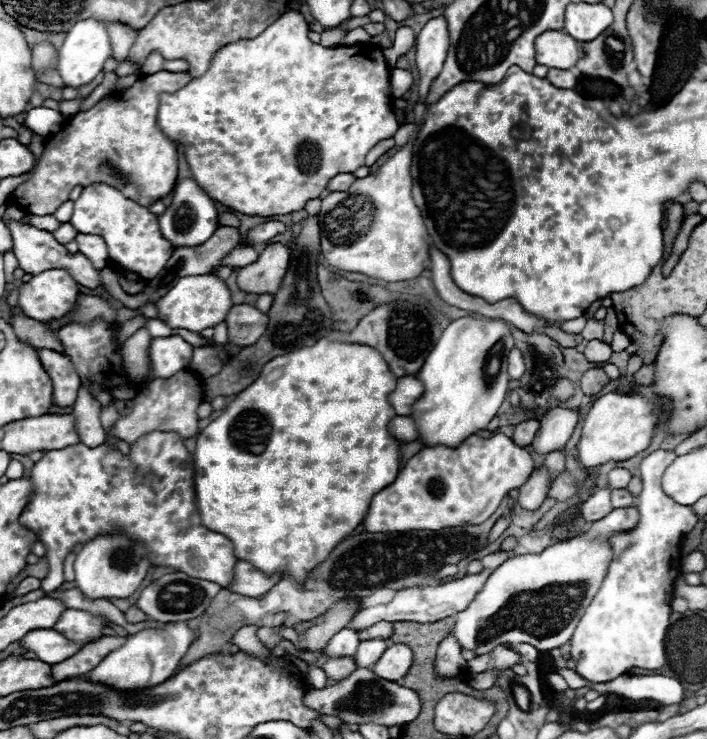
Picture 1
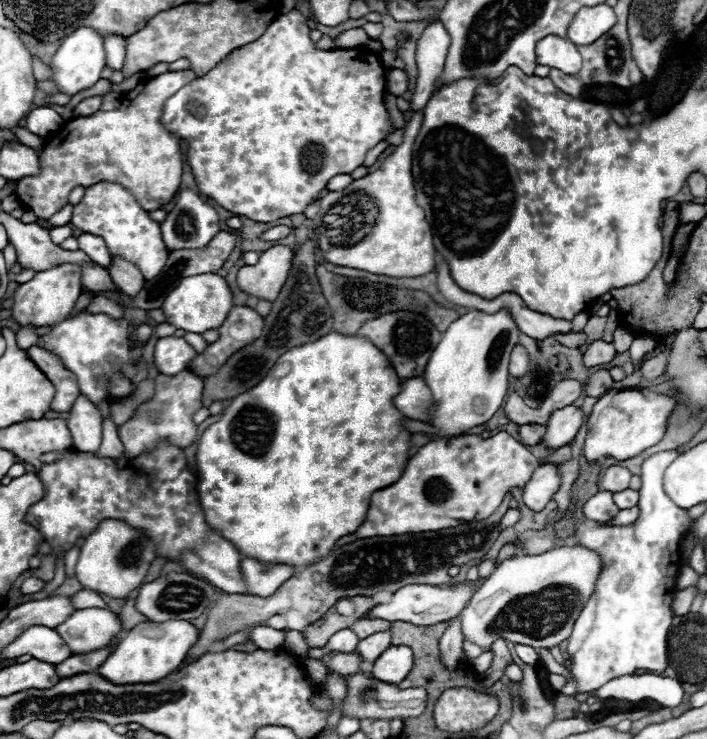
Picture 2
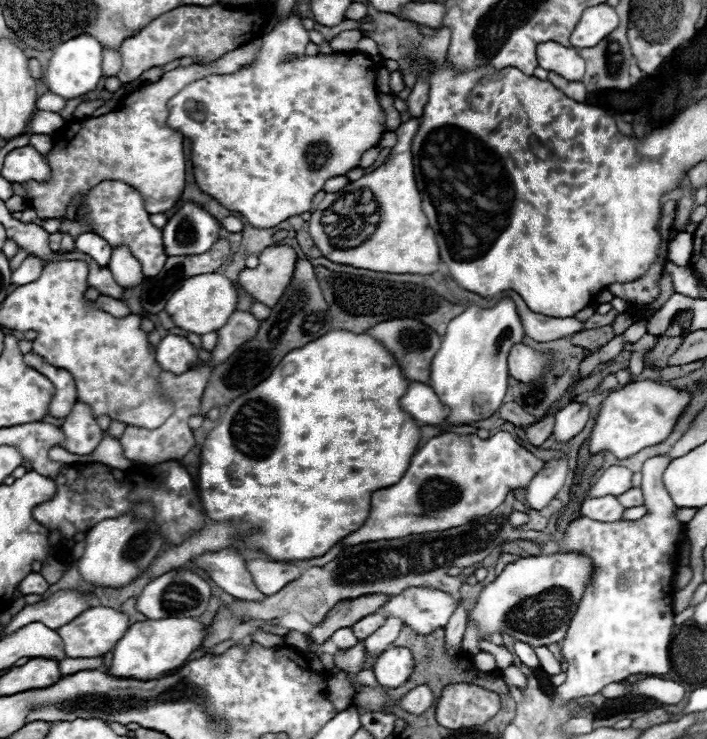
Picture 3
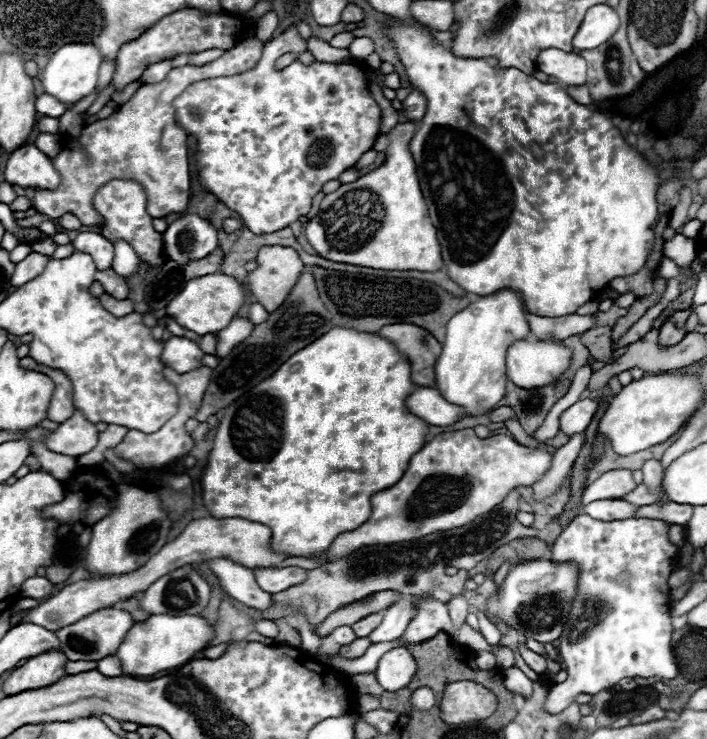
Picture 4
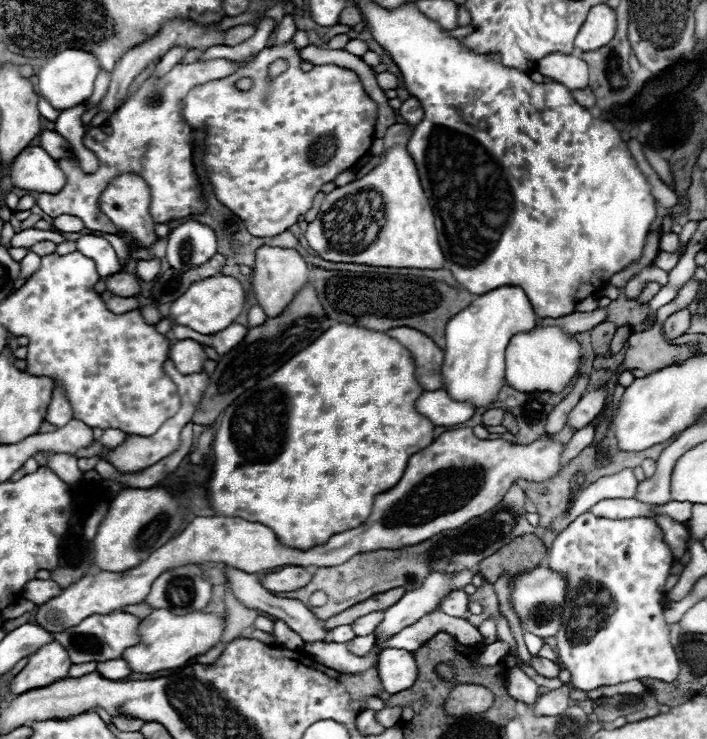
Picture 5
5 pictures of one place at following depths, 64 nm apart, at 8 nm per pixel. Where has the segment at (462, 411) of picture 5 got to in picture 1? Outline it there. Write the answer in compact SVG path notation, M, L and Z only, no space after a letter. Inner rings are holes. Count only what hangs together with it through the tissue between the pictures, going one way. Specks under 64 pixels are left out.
M404 376L398 378L398 386L396 390L388 396L390 404L394 406L396 414L400 416L410 416L412 414L412 406L418 398L422 398L424 394L424 386L422 382L415 376Z

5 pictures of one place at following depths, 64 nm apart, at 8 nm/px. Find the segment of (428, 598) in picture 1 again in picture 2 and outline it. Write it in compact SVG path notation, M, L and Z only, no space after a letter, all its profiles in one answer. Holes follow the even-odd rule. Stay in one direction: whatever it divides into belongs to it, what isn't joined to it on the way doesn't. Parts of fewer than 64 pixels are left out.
M408 584L394 592L392 600L388 604L378 604L372 608L368 614L374 618L384 618L384 620L402 620L410 622L414 626L434 626L440 622L450 620L450 614L460 614L466 606L466 602L472 598L472 586L452 586L452 588L438 588L438 586L428 586L428 584Z

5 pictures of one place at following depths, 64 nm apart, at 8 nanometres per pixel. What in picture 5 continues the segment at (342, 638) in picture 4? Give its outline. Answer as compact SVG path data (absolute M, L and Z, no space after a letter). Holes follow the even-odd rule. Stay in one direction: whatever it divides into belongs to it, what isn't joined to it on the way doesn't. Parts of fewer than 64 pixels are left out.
M344 624L344 626L338 626L338 628L330 630L330 634L332 634L332 640L334 640L334 642L338 642L338 644L342 644L342 642L348 642L350 638L354 638L354 636L356 636L348 624Z

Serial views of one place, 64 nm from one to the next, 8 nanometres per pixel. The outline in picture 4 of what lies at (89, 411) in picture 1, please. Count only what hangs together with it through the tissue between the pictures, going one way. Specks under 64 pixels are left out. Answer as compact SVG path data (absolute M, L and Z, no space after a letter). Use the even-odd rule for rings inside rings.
M74 412L66 422L62 422L48 438L44 446L50 452L60 452L68 456L82 456L90 452L98 442L98 432L92 422L84 418L82 412Z

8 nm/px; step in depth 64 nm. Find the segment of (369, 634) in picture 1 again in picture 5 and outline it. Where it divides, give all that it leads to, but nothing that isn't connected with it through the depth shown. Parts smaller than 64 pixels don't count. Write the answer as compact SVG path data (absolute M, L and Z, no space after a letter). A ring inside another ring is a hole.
M370 612L366 616L356 618L350 626L352 626L352 630L354 630L356 636L366 636L366 634L372 634L378 628L378 624L382 622L382 618L384 618L384 612Z

